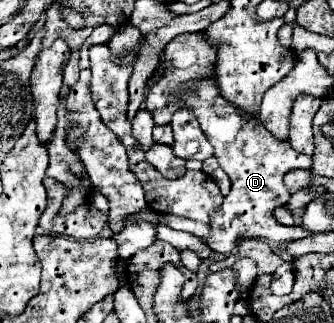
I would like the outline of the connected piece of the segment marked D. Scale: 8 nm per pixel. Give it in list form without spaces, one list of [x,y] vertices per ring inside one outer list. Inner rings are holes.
[[[179,34],[175,36],[163,50],[165,64],[169,64],[169,72],[151,86],[145,108],[153,114],[155,124],[169,124],[173,112],[177,108],[193,108],[197,112],[197,120],[201,124],[203,134],[215,148],[215,156],[219,166],[227,172],[231,180],[231,192],[225,196],[221,208],[213,212],[209,226],[211,238],[205,242],[211,250],[227,254],[233,252],[239,240],[245,238],[269,238],[273,242],[285,242],[303,238],[303,232],[255,232],[257,228],[265,226],[263,230],[271,228],[273,224],[273,210],[277,206],[285,206],[289,200],[289,190],[283,184],[285,172],[291,166],[311,166],[311,156],[295,152],[287,142],[279,142],[273,134],[259,122],[243,118],[233,104],[229,104],[221,94],[213,88],[213,80],[209,80],[209,72],[213,72],[213,48],[201,40],[201,34]]]

